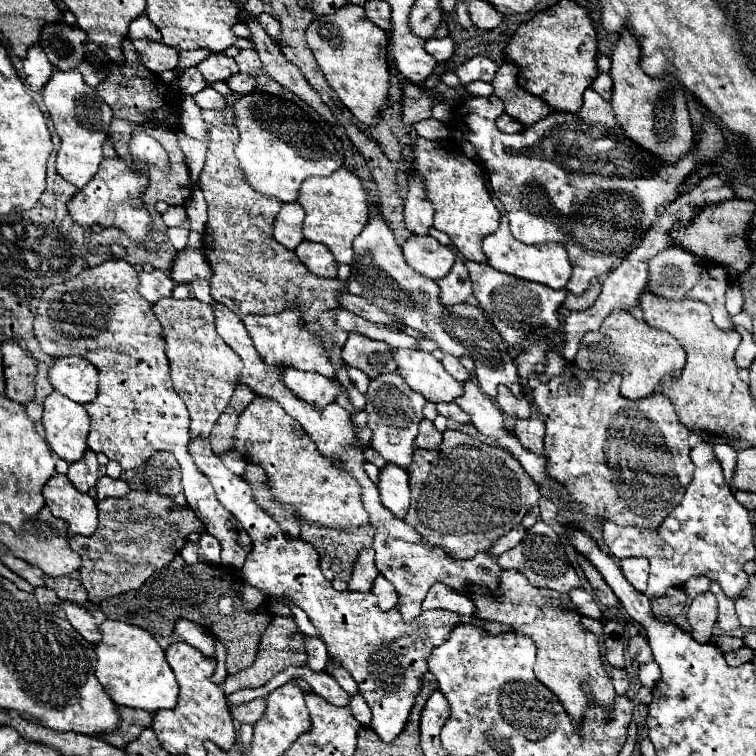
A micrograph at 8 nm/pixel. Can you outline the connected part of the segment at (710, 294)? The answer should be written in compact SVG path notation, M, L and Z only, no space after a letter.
M703 271L699 283L691 289L691 293L687 293L687 297L707 303L711 309L711 315L713 315L713 323L717 327L739 331L741 327L737 327L731 321L731 317L725 309L725 291L727 291L727 277L723 271Z

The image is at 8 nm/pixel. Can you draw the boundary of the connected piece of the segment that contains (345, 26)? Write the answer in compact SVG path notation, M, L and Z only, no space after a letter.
M343 5L343 9L315 17L307 27L307 43L321 67L327 83L335 89L343 105L367 125L375 125L379 111L387 105L389 61L387 33L377 27L359 5Z

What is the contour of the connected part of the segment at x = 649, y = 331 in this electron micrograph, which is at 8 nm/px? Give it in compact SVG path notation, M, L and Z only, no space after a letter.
M613 311L599 331L583 335L573 363L599 381L609 381L613 373L619 373L623 377L621 395L629 399L643 399L655 393L665 375L671 375L673 379L679 377L685 365L685 351L669 333L653 329L645 321L637 321L629 311Z

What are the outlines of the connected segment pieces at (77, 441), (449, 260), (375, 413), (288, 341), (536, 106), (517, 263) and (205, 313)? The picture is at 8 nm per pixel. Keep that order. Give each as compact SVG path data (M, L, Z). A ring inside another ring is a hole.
M53 391L43 403L45 441L55 455L73 463L79 461L87 449L89 417L83 405Z
M411 235L403 245L403 255L407 265L421 273L423 277L433 277L435 281L445 277L455 261L455 255L449 247L443 247L431 235Z
M383 373L375 379L371 379L365 397L367 397L365 413L369 417L367 425L373 431L371 447L377 449L385 461L407 469L411 463L413 449L415 449L413 441L417 437L417 427L419 427L419 421L423 419L425 397L421 393L415 393L403 381L403 377L399 373Z
M287 309L279 315L249 315L247 319L243 319L243 323L265 365L281 367L281 369L295 367L295 369L303 369L303 371L317 371L329 379L335 377L335 369L333 369L331 361L327 359L327 355L321 347L321 341L307 331L307 324L301 321L298 311Z
M511 61L499 67L493 79L493 87L495 95L505 103L505 113L515 117L515 121L519 121L525 127L537 123L539 119L551 113L551 109L545 105L543 99L523 91L517 85L517 65Z
M505 213L501 217L499 229L483 239L483 251L487 255L487 263L493 269L497 269L501 273L515 275L519 279L537 281L537 283L543 283L553 289L563 289L571 277L571 265L569 265L569 257L567 257L567 251L563 249L563 245L557 245L557 243L525 245L525 243L517 241L509 231L509 221L507 221Z
M167 297L157 301L153 311L163 325L173 387L185 401L191 415L191 437L209 437L215 421L229 405L243 361L215 331L215 313L211 305L195 301L195 297L185 301Z

